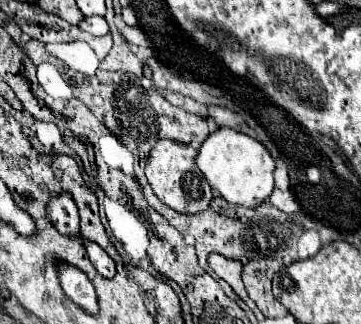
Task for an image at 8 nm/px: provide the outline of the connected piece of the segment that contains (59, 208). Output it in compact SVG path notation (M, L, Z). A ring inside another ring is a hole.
M60 195L58 199L54 199L48 207L48 215L54 221L54 225L58 227L58 231L62 235L72 235L76 237L80 233L80 215L78 215L78 207L76 203L70 199L70 195Z

